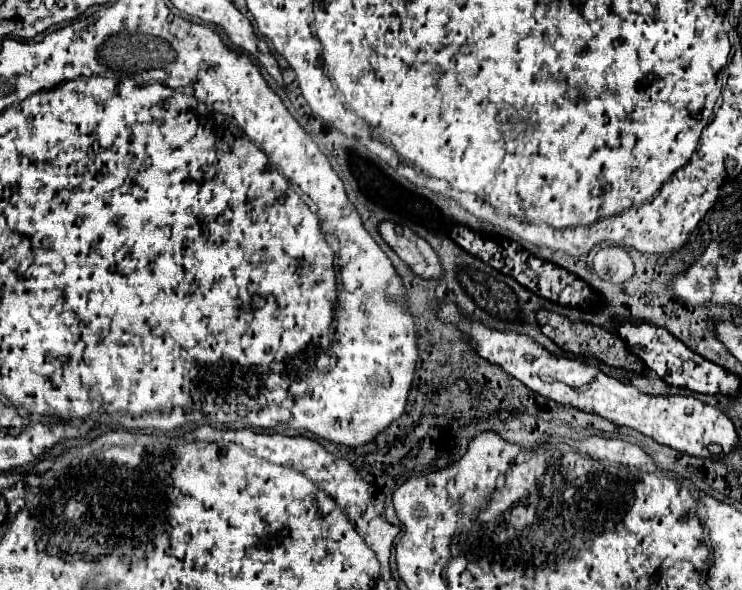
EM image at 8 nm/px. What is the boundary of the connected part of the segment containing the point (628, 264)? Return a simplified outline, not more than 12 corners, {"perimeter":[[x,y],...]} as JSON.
{"perimeter":[[620,246],[596,252],[594,272],[608,282],[634,274],[628,252]]}

